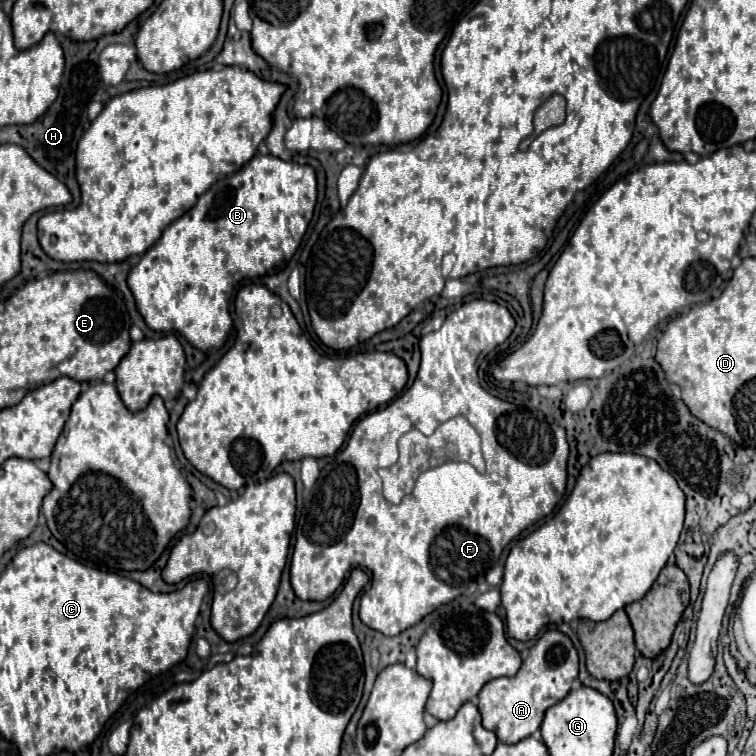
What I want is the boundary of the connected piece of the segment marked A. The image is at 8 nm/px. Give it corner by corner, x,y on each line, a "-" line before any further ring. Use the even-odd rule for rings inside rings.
546,630
536,644
530,648
528,658
522,662
520,670
506,678
494,678
484,684
478,694
478,710
482,714
482,726
492,730
500,742
516,744
540,730
544,712
558,704
568,692
578,676
578,652
572,640
558,632

